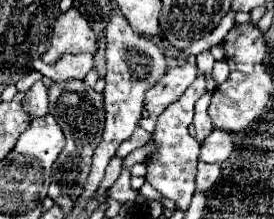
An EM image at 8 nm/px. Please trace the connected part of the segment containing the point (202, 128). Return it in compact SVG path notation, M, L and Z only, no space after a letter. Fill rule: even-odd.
M206 92L195 105L193 125L196 129L195 138L198 142L202 142L202 140L206 138L206 134L214 128L214 126L212 126L212 120L210 120L210 116L208 116L207 113L210 98L212 98L210 92Z

